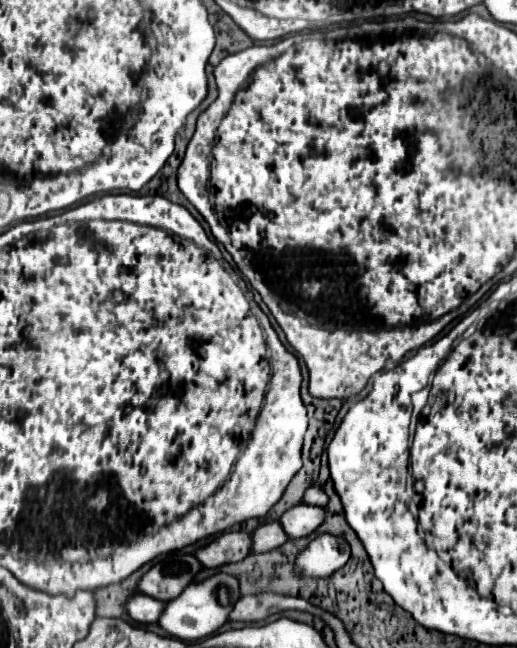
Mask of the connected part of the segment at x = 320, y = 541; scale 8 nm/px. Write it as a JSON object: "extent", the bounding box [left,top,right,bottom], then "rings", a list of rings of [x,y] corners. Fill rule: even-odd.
{"extent":[294,534,350,578],"rings":[[[318,534],[294,560],[294,572],[302,578],[328,578],[350,558],[350,546],[334,534]]]}

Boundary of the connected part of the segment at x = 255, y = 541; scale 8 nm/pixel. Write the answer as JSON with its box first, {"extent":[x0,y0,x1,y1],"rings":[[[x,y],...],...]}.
{"extent":[252,522,288,552],"rings":[[[268,522],[268,524],[260,524],[252,534],[252,552],[268,552],[274,550],[278,546],[282,546],[288,536],[284,534],[280,522]]]}

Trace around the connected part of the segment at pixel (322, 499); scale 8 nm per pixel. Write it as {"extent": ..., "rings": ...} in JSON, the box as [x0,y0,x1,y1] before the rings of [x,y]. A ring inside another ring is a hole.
{"extent":[304,486,328,506],"rings":[[[310,486],[310,488],[304,492],[304,502],[306,502],[306,504],[312,504],[312,506],[326,506],[328,496],[320,490],[320,486]]]}

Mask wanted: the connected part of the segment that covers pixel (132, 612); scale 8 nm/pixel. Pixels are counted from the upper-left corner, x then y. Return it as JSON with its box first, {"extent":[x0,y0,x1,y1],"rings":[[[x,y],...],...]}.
{"extent":[124,594,164,624],"rings":[[[132,594],[128,596],[126,604],[124,604],[128,616],[140,624],[152,624],[158,620],[160,610],[164,608],[164,602],[146,596],[146,594]]]}

